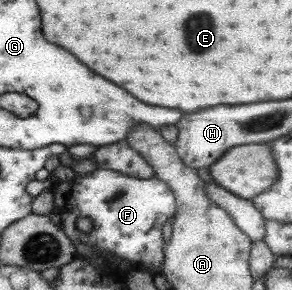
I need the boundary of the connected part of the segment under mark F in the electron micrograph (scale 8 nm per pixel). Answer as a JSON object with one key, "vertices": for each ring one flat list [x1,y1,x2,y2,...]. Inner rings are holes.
{"vertices":[[59,166,53,173,55,173,51,191,55,203,53,215,59,215,59,221,62,221,61,229,71,242,85,243,91,249,125,259,125,261,132,263,131,269,145,269,149,272,151,269,155,269,157,274,162,271,164,239,161,235,161,229,167,219,172,217,175,220,177,215,176,194,173,193,167,182,159,177,151,177,151,179,129,177,127,174,109,169,95,169,91,173,79,174,73,168],[81,217,87,217,91,220,93,230,89,233,84,233,77,227,76,222]]}

